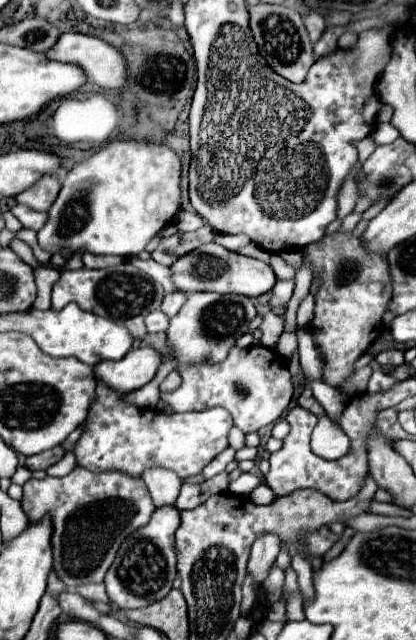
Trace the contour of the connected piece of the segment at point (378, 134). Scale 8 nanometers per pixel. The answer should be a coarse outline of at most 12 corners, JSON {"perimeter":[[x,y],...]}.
{"perimeter":[[378,123],[372,137],[378,145],[398,139],[390,123]]}

